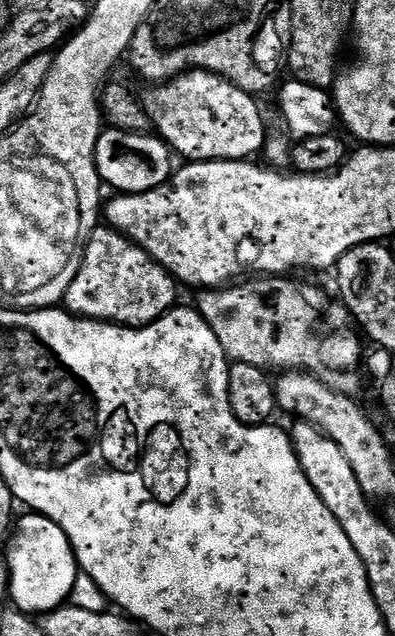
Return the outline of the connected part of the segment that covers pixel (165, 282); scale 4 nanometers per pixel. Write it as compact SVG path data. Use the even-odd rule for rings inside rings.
M109 226L95 228L80 270L66 291L65 307L79 318L142 328L175 307L180 291L170 271L141 248Z

